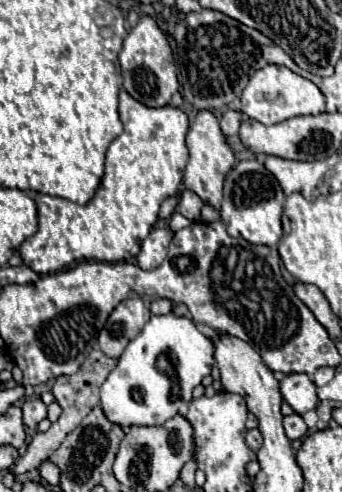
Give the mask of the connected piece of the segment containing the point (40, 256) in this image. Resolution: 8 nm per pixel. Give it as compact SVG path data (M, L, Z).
M120 90L120 122L124 132L110 144L106 152L106 168L102 182L94 194L94 198L86 206L78 206L66 198L36 194L34 202L38 206L38 230L34 236L26 238L18 248L18 254L26 266L30 266L36 274L52 274L80 260L100 260L100 262L136 262L142 242L146 234L158 220L160 204L174 196L180 190L182 174L188 162L186 148L186 132L188 132L188 116L174 106L162 106L158 110L142 106L134 100L126 90Z

